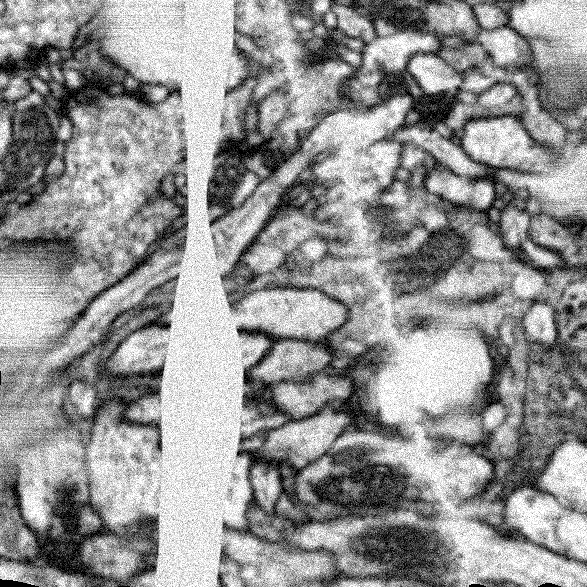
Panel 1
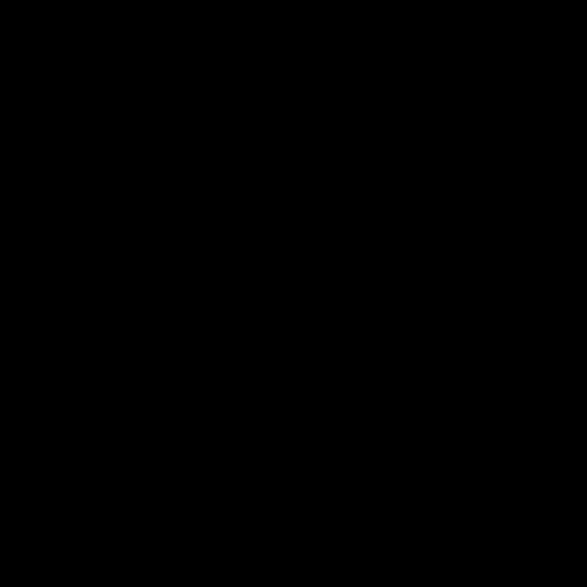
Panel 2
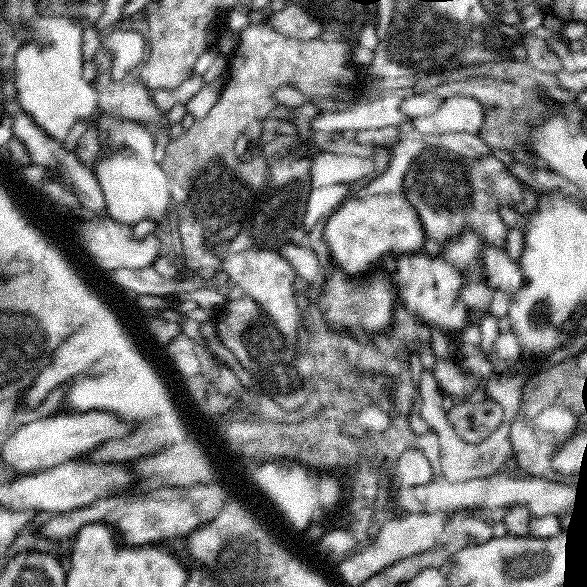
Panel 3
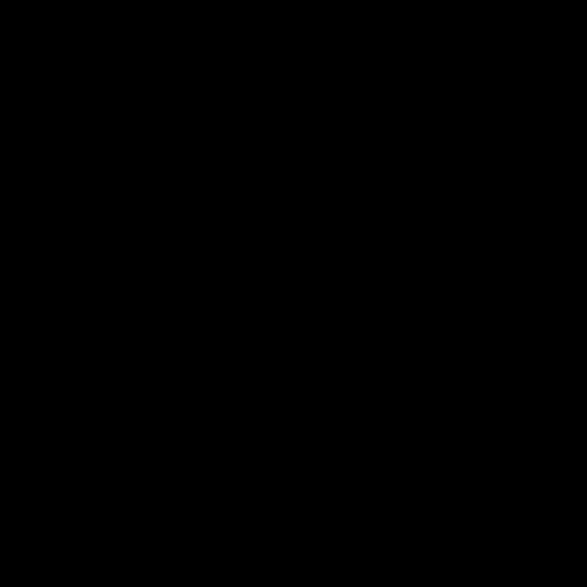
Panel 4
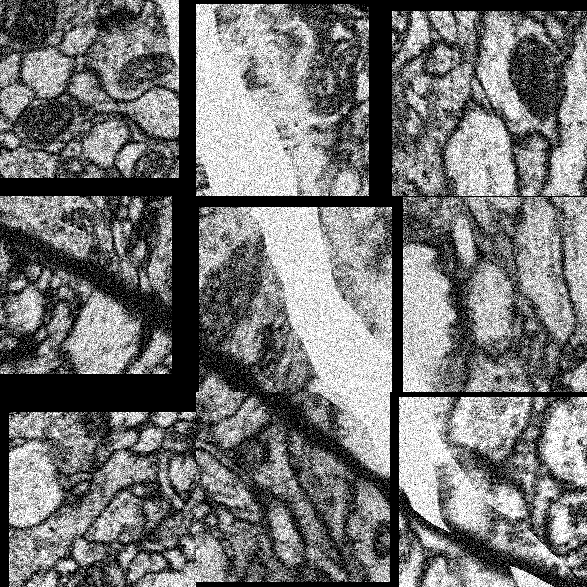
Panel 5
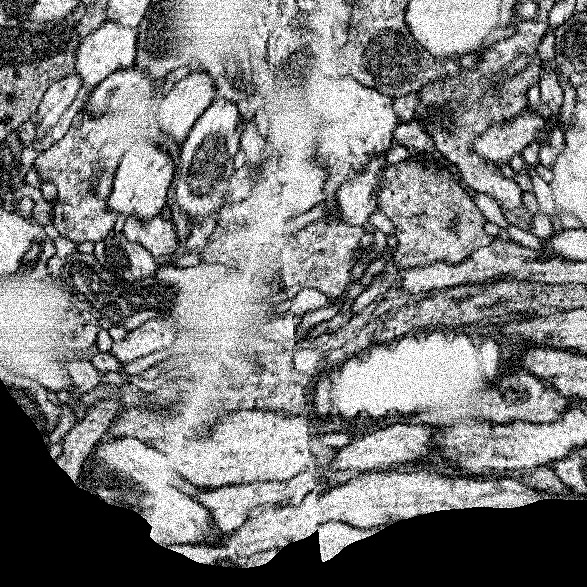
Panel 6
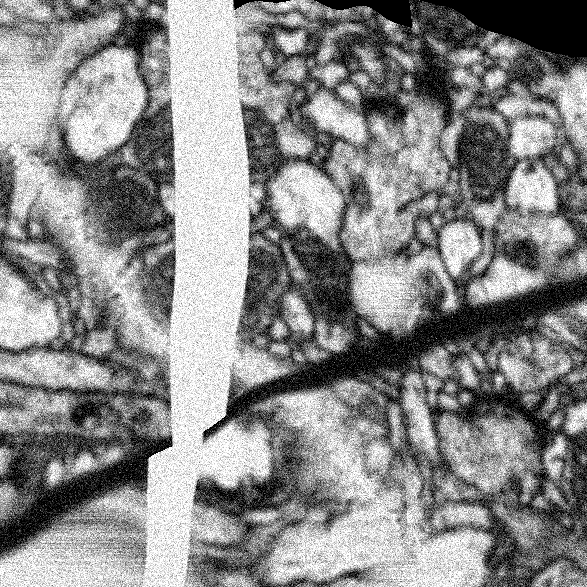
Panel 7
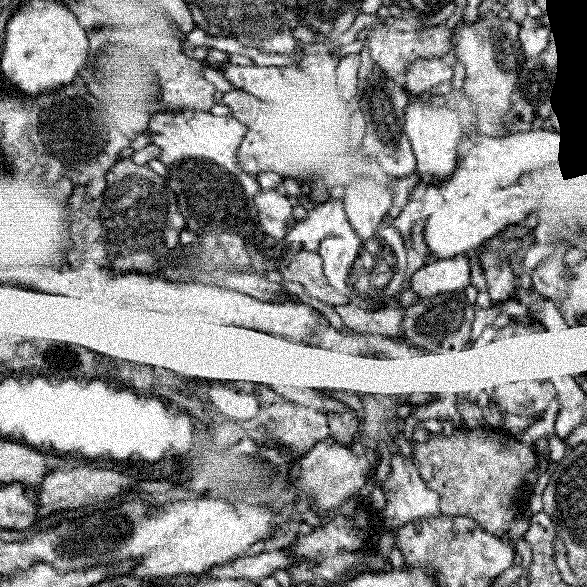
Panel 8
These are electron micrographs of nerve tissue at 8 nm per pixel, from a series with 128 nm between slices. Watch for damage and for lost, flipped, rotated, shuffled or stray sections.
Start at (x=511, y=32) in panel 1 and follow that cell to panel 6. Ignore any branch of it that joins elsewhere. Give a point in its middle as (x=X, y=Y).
(x=61, y=94)

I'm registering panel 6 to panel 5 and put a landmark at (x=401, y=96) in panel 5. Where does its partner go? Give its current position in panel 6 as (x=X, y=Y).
(x=157, y=345)

